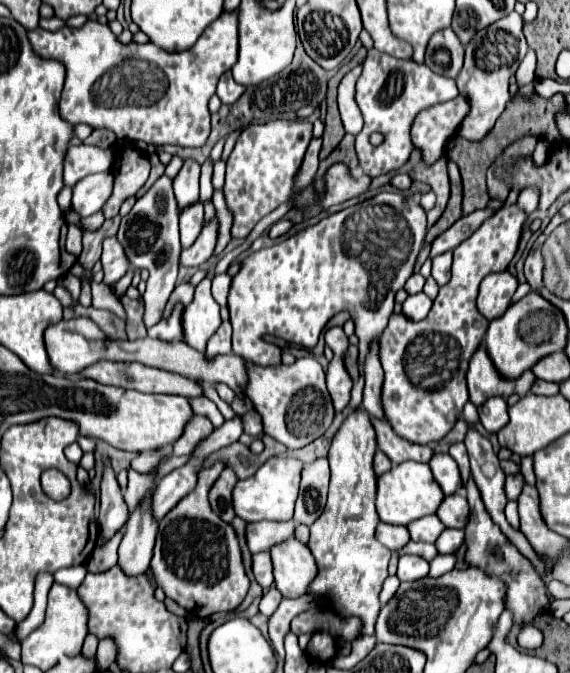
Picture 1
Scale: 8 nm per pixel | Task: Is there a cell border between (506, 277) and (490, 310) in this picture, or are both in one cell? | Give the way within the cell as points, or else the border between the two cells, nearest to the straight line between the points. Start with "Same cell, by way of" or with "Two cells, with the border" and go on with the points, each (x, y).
Same cell, by way of (490, 301)

